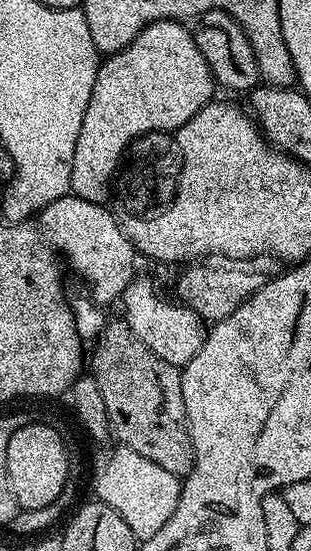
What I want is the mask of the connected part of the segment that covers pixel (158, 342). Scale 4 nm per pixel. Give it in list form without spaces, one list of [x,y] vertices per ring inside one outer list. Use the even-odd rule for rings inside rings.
[[[137,275],[130,280],[120,297],[124,306],[122,314],[133,336],[152,350],[158,358],[177,368],[183,368],[199,353],[206,340],[208,326],[202,316],[183,304],[170,304],[156,295],[154,282],[148,276]]]

